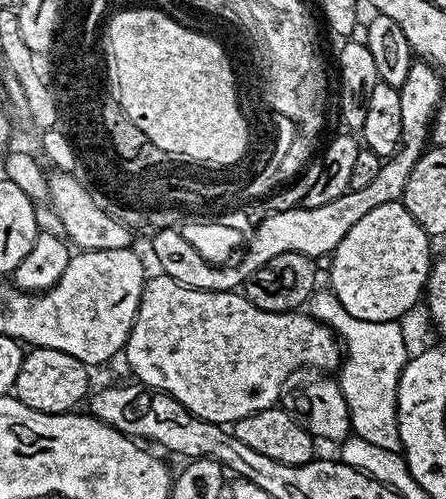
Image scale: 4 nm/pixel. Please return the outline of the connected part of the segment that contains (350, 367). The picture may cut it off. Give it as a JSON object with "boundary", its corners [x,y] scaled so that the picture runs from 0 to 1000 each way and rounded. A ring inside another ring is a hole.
{"boundary":[[[740,579],[704,583],[688,605],[688,621],[697,635],[749,661],[769,687],[774,715],[760,741],[760,768],[780,810],[789,868],[863,902],[897,904],[888,794],[897,745],[915,717],[892,645],[803,641],[774,623]]]}

